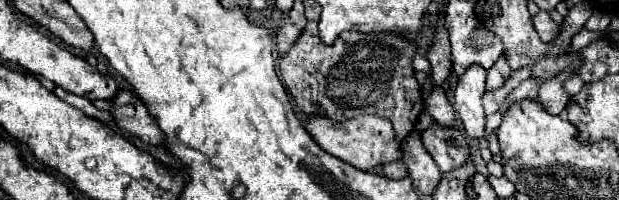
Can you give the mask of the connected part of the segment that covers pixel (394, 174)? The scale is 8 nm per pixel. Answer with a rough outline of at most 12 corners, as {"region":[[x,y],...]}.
{"region":[[402,160],[384,164],[382,174],[388,178],[406,176]]}

